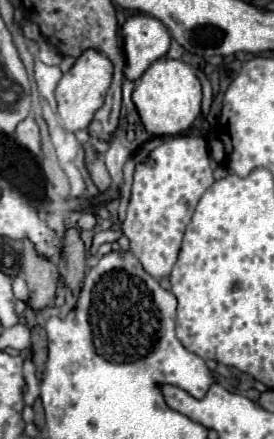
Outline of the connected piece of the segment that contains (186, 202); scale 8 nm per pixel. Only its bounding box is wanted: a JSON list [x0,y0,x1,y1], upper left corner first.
[122,133,214,279]

